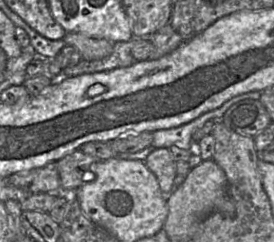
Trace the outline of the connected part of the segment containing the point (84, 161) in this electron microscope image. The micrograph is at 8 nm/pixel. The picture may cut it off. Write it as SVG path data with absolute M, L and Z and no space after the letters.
M75 150L56 162L60 176L63 195L71 195L85 182L95 179L90 167L101 161L94 156L87 155L81 150Z

